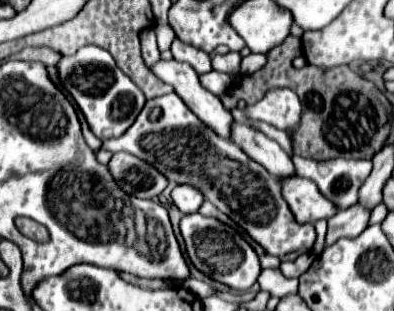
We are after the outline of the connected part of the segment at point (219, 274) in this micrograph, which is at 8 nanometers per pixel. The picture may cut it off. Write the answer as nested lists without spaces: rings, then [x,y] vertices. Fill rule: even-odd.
[[[189,213],[183,215],[181,219],[181,235],[185,239],[185,247],[187,247],[187,255],[191,259],[191,263],[205,275],[209,275],[211,279],[229,285],[231,289],[243,291],[249,289],[257,277],[259,277],[259,259],[257,253],[253,251],[253,247],[229,225],[221,223],[215,217],[203,217],[201,213]]]

